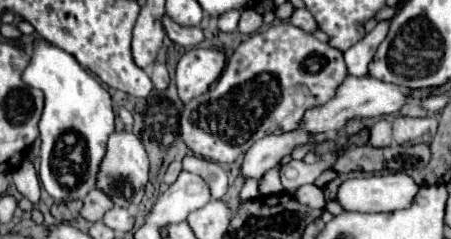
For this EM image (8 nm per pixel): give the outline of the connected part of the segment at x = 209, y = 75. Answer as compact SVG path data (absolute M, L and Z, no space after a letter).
M193 47L177 63L175 81L177 93L183 103L189 103L193 97L207 93L207 89L219 79L225 67L225 55L213 49Z

